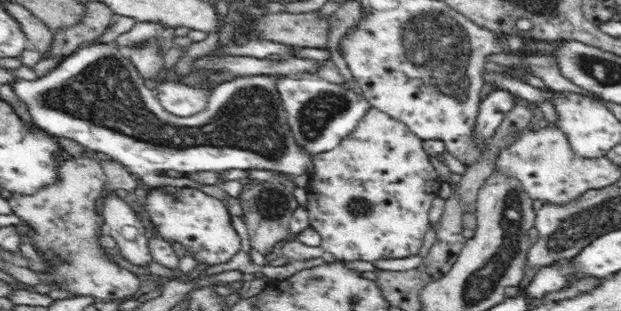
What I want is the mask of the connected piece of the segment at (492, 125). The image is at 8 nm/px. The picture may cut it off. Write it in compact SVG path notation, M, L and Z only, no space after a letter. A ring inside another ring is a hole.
M494 89L481 99L474 131L477 141L485 141L493 136L503 123L505 115L516 104L513 97L508 90Z

